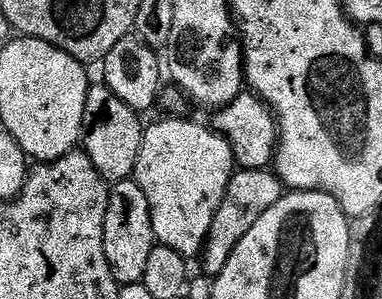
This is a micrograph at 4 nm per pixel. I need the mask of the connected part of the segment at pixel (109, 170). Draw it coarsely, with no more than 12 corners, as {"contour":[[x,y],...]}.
{"contour":[[91,84],[84,152],[108,182],[133,178],[143,118]]}

